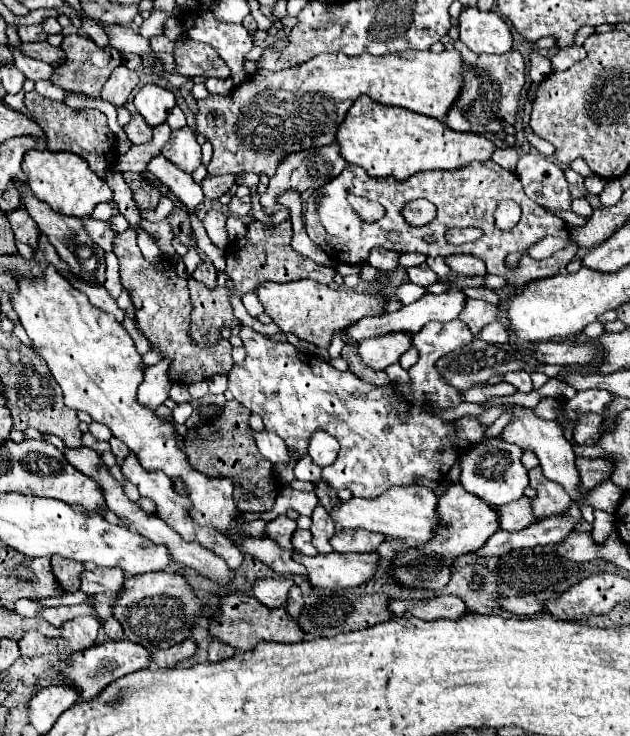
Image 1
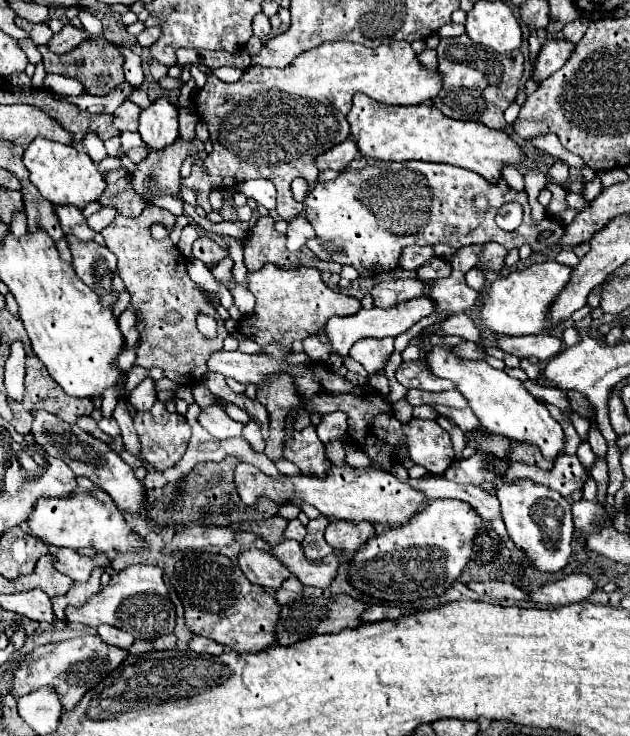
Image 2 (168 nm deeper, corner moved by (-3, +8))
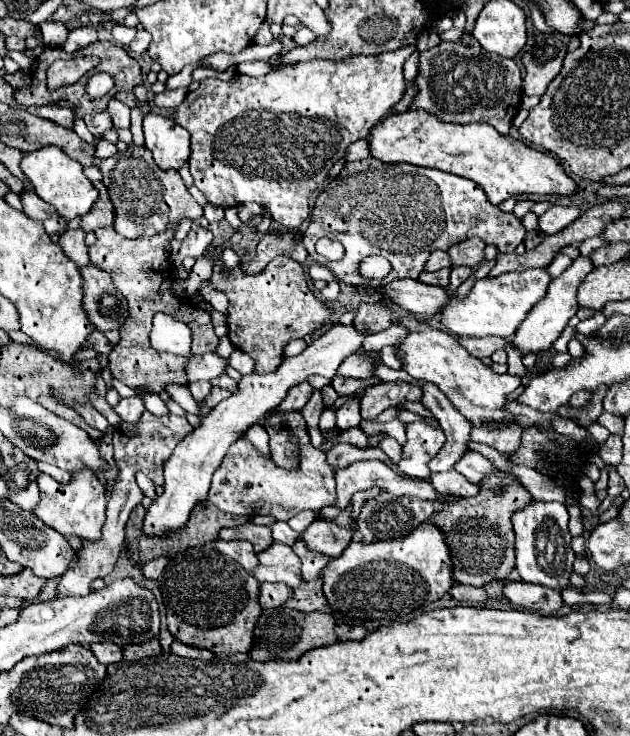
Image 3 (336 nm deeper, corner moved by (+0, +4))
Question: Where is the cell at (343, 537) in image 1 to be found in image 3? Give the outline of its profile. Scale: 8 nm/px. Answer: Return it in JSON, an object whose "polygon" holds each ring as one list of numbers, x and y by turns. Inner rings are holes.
{"polygon":[[316,519,304,533,302,539,306,541,306,545,312,551,330,555,330,557,338,557,342,555,342,551,346,549,346,541,340,541,334,537,332,533,332,523,326,519]]}

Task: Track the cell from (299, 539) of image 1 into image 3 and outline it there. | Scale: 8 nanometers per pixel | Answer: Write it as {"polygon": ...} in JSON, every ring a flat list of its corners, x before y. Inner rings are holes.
{"polygon":[[276,521,276,523,272,525,272,537,274,537,274,541,278,541,278,543,294,545,296,539,300,537,300,533,296,533,286,521]]}

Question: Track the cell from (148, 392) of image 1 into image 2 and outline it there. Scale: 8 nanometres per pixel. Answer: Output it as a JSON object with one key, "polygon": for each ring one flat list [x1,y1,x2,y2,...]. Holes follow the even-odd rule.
{"polygon":[[151,379,141,381,133,393,129,395,129,403,133,405,135,411,149,411,153,407,153,403,157,401,157,393,155,393,155,383]]}

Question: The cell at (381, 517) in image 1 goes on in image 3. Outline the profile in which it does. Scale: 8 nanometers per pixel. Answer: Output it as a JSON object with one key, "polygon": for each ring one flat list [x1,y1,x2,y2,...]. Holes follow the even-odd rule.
{"polygon":[[238,439,230,445,226,457,212,477,208,499,222,511,232,515,272,515,278,521,288,521,300,511,320,511,336,505,336,467,326,461,326,453,304,445,300,453,300,469,286,471,274,461,262,457,250,443]]}

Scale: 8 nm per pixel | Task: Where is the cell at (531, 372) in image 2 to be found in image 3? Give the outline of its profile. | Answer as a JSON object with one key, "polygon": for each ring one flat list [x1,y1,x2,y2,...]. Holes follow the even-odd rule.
{"polygon":[[509,347,506,349,508,355,507,365,512,375,518,375,518,377,526,377,526,367,522,363,522,353,516,351,516,348]]}

